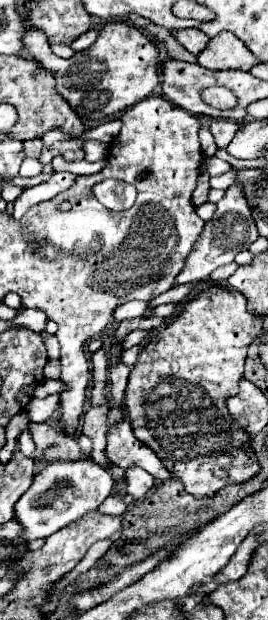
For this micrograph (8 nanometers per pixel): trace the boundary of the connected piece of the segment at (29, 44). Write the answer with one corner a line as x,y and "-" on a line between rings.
108,22
98,40
82,52
76,52
72,58
62,60
52,54
46,44
46,34
38,28
26,28
22,34
22,44
28,54
32,54
44,68
56,74
56,88
66,98
66,102
86,120
104,120
118,112
124,112
128,106
134,106
142,98
150,96
158,78
160,50
158,44
144,36
138,28
124,22

